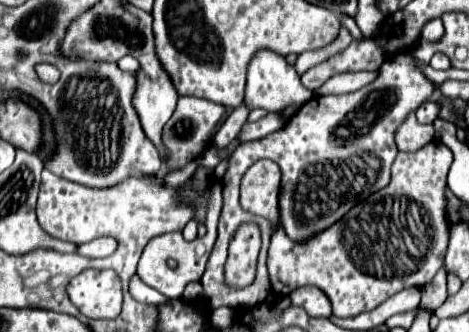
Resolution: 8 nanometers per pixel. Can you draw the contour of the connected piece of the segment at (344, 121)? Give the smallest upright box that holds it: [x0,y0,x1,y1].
[200,52,436,308]

